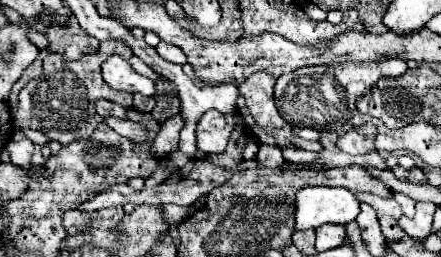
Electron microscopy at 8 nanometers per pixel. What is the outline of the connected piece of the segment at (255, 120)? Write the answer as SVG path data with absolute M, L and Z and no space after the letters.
M267 74L249 76L239 86L237 112L259 142L281 149L292 147L292 127L283 120L273 102L273 84L275 78Z

